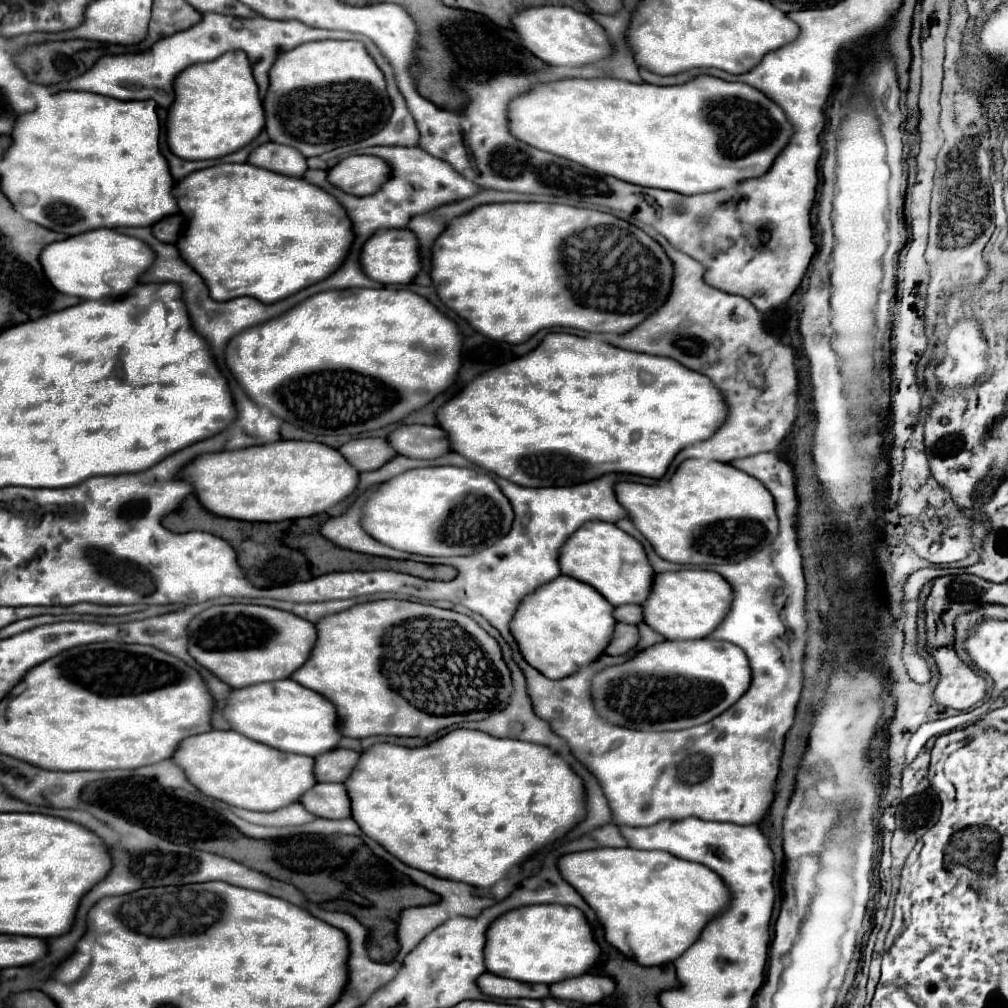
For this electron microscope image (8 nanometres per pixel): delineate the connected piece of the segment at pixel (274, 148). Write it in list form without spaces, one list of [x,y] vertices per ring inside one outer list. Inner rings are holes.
[[[266,142],[258,148],[254,148],[248,156],[248,164],[266,168],[266,170],[272,170],[278,174],[286,174],[286,176],[296,176],[296,178],[300,178],[308,170],[306,158],[302,158],[302,154],[298,154],[298,150],[276,144],[276,142]]]

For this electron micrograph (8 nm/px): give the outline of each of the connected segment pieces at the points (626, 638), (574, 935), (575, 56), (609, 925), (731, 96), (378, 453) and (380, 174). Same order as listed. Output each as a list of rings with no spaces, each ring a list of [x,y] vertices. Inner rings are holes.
[[[616,622],[614,632],[612,632],[610,642],[608,642],[608,646],[606,646],[604,652],[610,654],[610,656],[624,654],[624,652],[628,652],[636,642],[638,642],[638,630],[636,630],[636,626]]]
[[[534,904],[534,906],[520,906],[518,910],[510,910],[498,918],[498,922],[490,924],[486,930],[486,946],[484,946],[484,962],[486,969],[496,976],[510,978],[530,984],[554,984],[566,978],[580,976],[590,970],[590,966],[598,960],[600,948],[592,938],[592,930],[584,918],[584,914],[574,906],[564,904]]]
[[[568,6],[524,8],[522,12],[514,14],[510,22],[514,26],[520,44],[546,64],[554,64],[554,66],[594,64],[612,52],[604,28],[598,22],[594,22],[588,14],[576,12]]]
[[[594,848],[564,854],[556,864],[562,878],[596,912],[606,940],[642,966],[676,960],[730,902],[730,892],[716,872],[668,852]]]
[[[708,74],[678,86],[630,84],[614,78],[564,78],[536,84],[508,106],[510,134],[514,138],[552,152],[594,172],[620,178],[630,184],[702,194],[728,188],[744,178],[762,176],[790,138],[790,124],[778,106],[760,90],[742,82],[726,82]]]
[[[356,438],[338,448],[338,452],[354,466],[358,472],[376,470],[388,462],[396,452],[388,446],[384,438]]]
[[[348,156],[328,170],[330,182],[346,194],[374,194],[390,176],[390,168],[378,156]]]

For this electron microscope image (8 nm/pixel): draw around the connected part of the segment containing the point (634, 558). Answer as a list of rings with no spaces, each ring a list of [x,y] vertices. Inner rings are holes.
[[[586,522],[562,544],[558,566],[562,574],[568,574],[594,590],[598,590],[612,606],[642,604],[648,598],[654,570],[648,564],[642,544],[608,522]]]

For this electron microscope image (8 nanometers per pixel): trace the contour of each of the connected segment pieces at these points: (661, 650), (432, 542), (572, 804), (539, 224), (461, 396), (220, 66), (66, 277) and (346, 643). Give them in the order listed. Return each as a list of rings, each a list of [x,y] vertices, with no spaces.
[[[696,638],[696,640],[664,640],[658,642],[624,664],[608,666],[600,670],[590,684],[590,694],[594,702],[594,710],[610,722],[618,726],[626,726],[632,730],[684,730],[698,724],[706,724],[724,710],[728,710],[750,686],[750,666],[742,648],[722,640]]]
[[[438,466],[438,468],[414,468],[398,478],[382,482],[362,504],[362,528],[378,542],[424,556],[468,556],[476,554],[510,532],[514,520],[508,498],[500,492],[496,482],[472,468]]]
[[[456,728],[420,748],[404,748],[404,746],[396,746],[396,744],[388,744],[388,742],[378,742],[360,754],[358,766],[354,766],[354,774],[350,774],[350,778],[344,782],[344,786],[346,786],[346,790],[350,790],[352,818],[358,822],[358,826],[362,826],[362,832],[368,838],[374,838],[380,846],[390,850],[390,854],[394,854],[398,860],[402,860],[404,864],[408,864],[412,868],[418,868],[418,870],[428,872],[438,878],[456,880],[456,882],[464,882],[464,884],[478,886],[478,888],[490,888],[498,880],[506,878],[510,874],[510,870],[514,870],[524,860],[528,860],[530,854],[534,854],[542,846],[562,838],[570,828],[574,828],[574,824],[578,824],[582,820],[582,816],[586,812],[586,802],[582,796],[584,794],[582,780],[578,776],[574,776],[572,768],[550,748],[532,744],[532,742],[518,742],[518,740],[510,740],[510,738],[494,738],[486,732],[466,730],[466,728]]]
[[[498,202],[498,204],[486,204],[476,206],[470,214],[456,216],[448,222],[446,230],[434,240],[432,250],[432,284],[436,286],[438,298],[442,304],[446,304],[450,310],[454,310],[460,318],[464,318],[476,332],[484,334],[486,338],[508,342],[508,344],[520,344],[528,340],[532,334],[536,334],[542,328],[578,328],[584,332],[612,332],[612,334],[624,334],[638,326],[648,314],[652,314],[668,296],[670,284],[672,284],[672,264],[668,256],[664,254],[662,246],[652,240],[646,232],[640,228],[598,210],[590,208],[574,208],[566,204],[546,204],[546,202]]]
[[[550,332],[532,352],[476,376],[456,396],[452,396],[446,404],[442,404],[436,410],[438,428],[442,428],[448,434],[452,452],[462,454],[476,466],[480,466],[488,472],[494,472],[496,476],[502,476],[518,486],[532,486],[532,488],[550,486],[550,484],[566,486],[566,482],[572,486],[572,484],[580,484],[580,482],[598,478],[606,472],[622,472],[622,474],[626,472],[626,474],[638,474],[638,476],[646,476],[646,478],[662,478],[666,474],[670,462],[674,460],[674,456],[682,448],[712,436],[714,430],[718,430],[724,416],[726,416],[726,404],[724,404],[722,394],[716,390],[716,386],[706,376],[684,368],[680,362],[674,362],[672,358],[662,358],[662,356],[626,352],[622,348],[616,348],[616,346],[596,340],[596,338],[582,338],[582,336],[564,334],[564,332]]]
[[[230,52],[214,62],[200,62],[198,66],[188,66],[182,76],[174,80],[174,102],[168,108],[166,142],[170,150],[184,160],[212,160],[222,158],[230,152],[240,150],[250,144],[264,128],[264,110],[258,96],[258,86],[252,76],[252,66],[242,52]]]
[[[92,230],[90,234],[76,234],[60,242],[48,244],[40,252],[40,264],[50,284],[68,296],[84,300],[122,296],[136,286],[138,276],[154,262],[154,252],[142,240],[120,234],[116,230]]]
[[[372,600],[372,602],[362,602],[358,606],[352,606],[344,612],[336,612],[330,614],[326,618],[320,618],[316,622],[316,642],[314,648],[310,652],[310,658],[306,660],[306,664],[302,664],[302,668],[298,668],[290,678],[296,680],[298,684],[322,694],[326,700],[330,700],[336,706],[336,714],[338,714],[338,728],[342,736],[350,736],[350,738],[366,738],[366,736],[430,736],[436,734],[442,728],[454,726],[454,724],[462,724],[462,722],[470,722],[470,720],[484,720],[494,712],[500,712],[512,694],[512,678],[510,678],[510,670],[506,668],[504,660],[502,660],[502,652],[500,646],[494,638],[490,638],[472,618],[452,612],[452,610],[442,610],[430,604],[418,604],[418,602],[408,602],[408,600]]]

